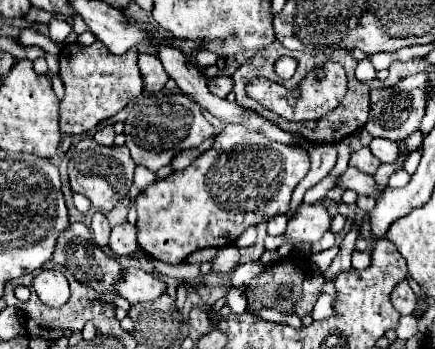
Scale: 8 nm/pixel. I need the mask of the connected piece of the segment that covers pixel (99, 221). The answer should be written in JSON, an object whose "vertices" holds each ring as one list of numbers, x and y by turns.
{"vertices":[[96,213,92,217,92,237,94,243,98,243,100,247,108,247,108,237,110,237,110,223,102,213]]}

